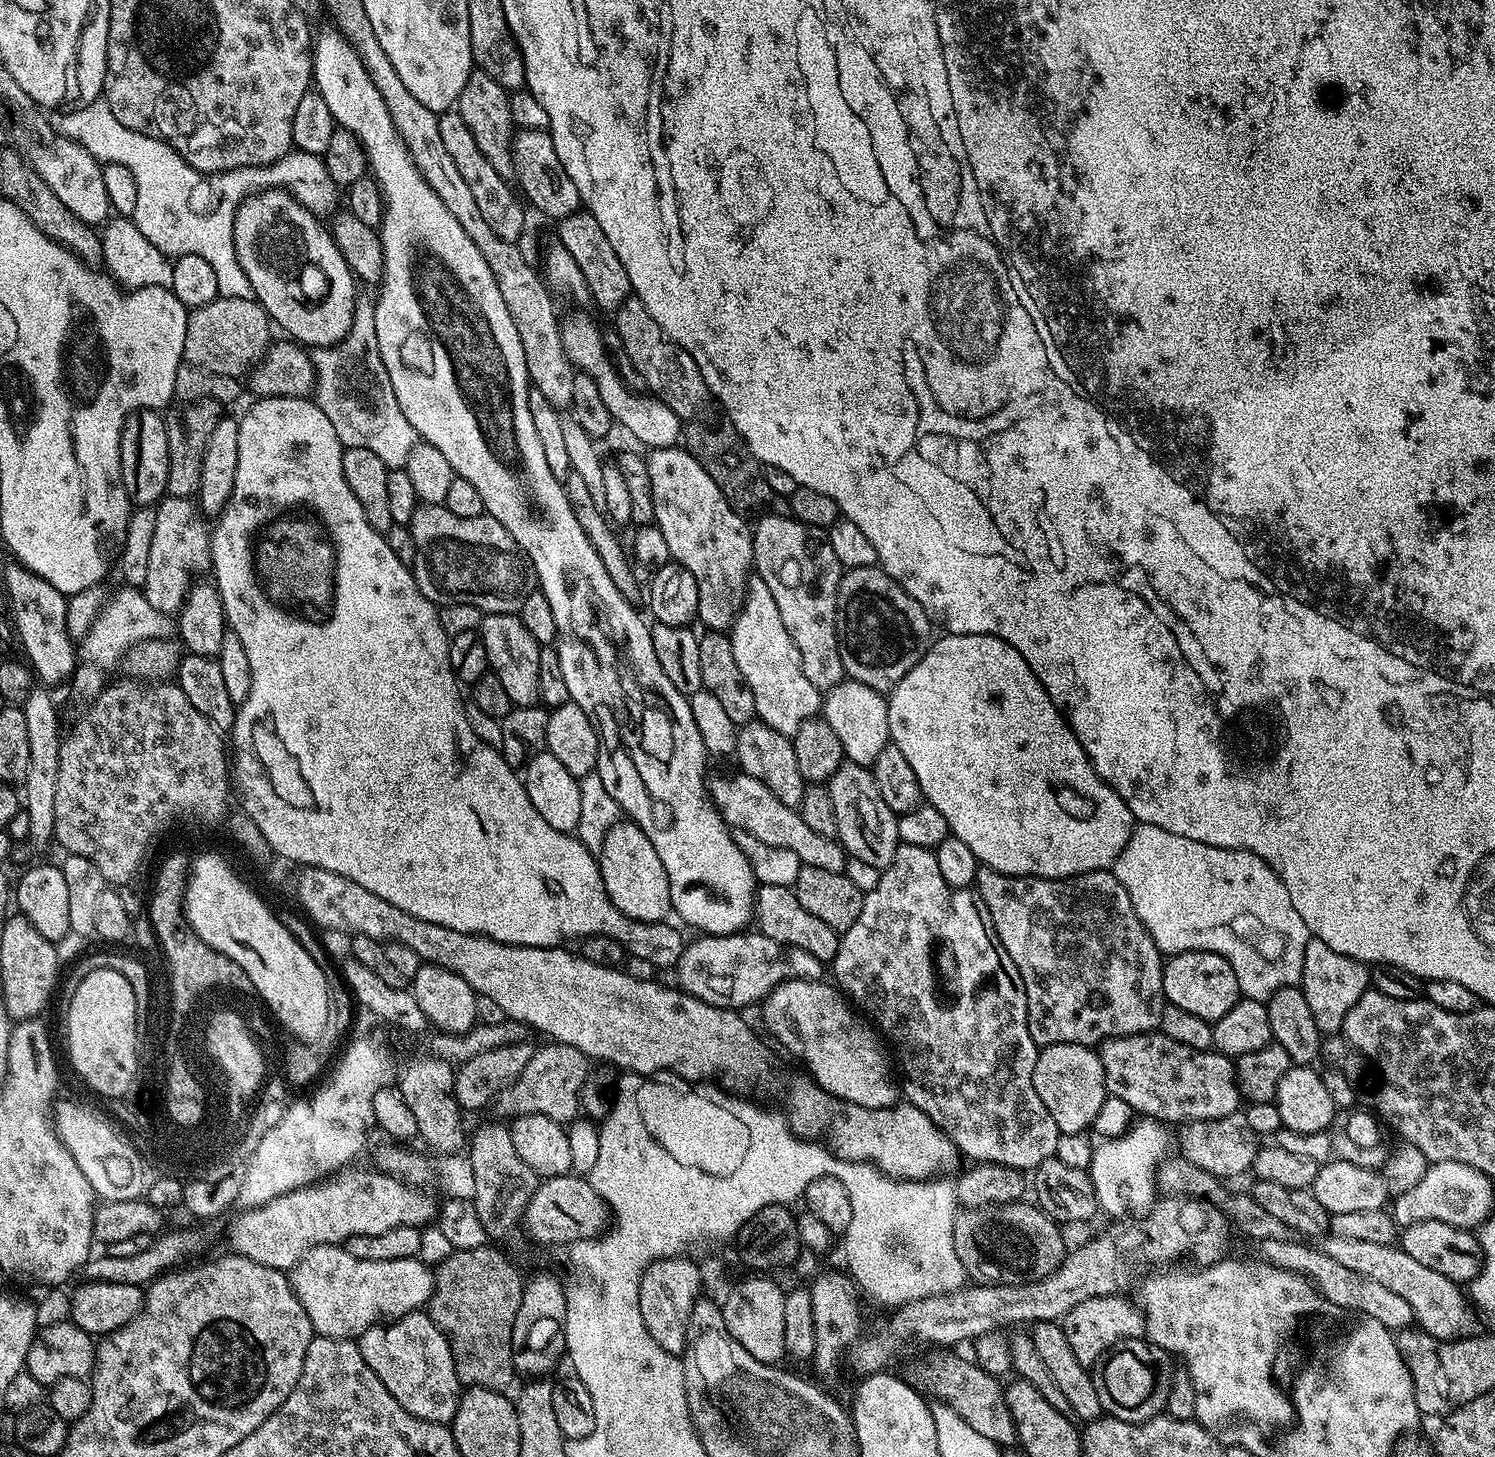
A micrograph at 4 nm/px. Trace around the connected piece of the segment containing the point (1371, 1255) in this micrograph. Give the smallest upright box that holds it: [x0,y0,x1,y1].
[1320,1235,1472,1340]

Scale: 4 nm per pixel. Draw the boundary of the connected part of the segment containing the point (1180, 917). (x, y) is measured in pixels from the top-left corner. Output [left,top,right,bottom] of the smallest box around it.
[1110,823,1310,1002]

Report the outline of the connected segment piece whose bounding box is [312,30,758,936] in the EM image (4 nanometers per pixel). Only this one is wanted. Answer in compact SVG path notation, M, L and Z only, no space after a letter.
M331 30L324 32L315 37L314 51L312 54L312 74L314 77L315 91L319 92L322 98L326 98L326 106L330 106L330 114L335 118L337 125L346 129L350 134L356 136L357 142L364 149L364 157L368 160L370 176L379 188L379 193L383 201L383 216L378 227L380 245L382 246L382 258L384 259L384 276L380 279L378 291L380 297L375 297L376 314L374 320L374 330L378 334L378 350L382 354L382 366L386 366L386 374L390 374L390 386L394 386L394 398L398 398L398 406L402 406L402 414L406 414L406 422L414 426L417 437L423 443L434 446L442 450L446 462L450 462L453 473L459 479L470 482L474 490L482 497L484 510L487 515L492 516L518 542L521 552L524 553L531 571L534 573L534 580L538 583L539 591L544 593L546 602L550 602L550 610L554 610L554 626L556 627L556 643L554 645L558 654L558 662L562 666L562 679L566 682L569 701L591 716L595 726L596 733L600 739L598 746L598 762L596 763L595 775L602 778L602 786L606 786L606 794L618 802L621 813L631 823L638 825L642 834L650 838L654 850L658 850L658 858L662 858L662 866L666 866L666 878L670 882L670 898L672 899L672 912L680 915L686 923L692 928L701 928L701 933L709 936L731 936L734 932L747 929L750 921L754 916L754 897L758 887L758 881L752 875L750 862L742 854L742 850L736 845L736 836L730 831L724 819L716 811L715 804L712 803L708 795L708 785L706 775L704 776L704 758L706 751L703 744L703 736L699 733L698 726L694 722L694 714L691 713L689 697L683 696L678 690L674 690L670 678L666 678L662 666L658 666L658 654L654 654L654 642L652 641L652 629L642 617L636 613L636 608L632 605L633 601L624 596L618 586L606 574L606 566L602 566L602 558L598 558L598 550L586 538L586 530L578 522L574 510L568 501L568 493L565 485L550 474L550 466L546 463L546 454L542 450L542 442L538 438L538 433L534 431L534 421L530 418L530 406L528 405L528 390L530 381L528 371L526 370L526 354L522 354L522 338L518 338L518 326L514 326L514 318L510 318L510 310L506 310L506 302L502 298L502 293L498 291L498 282L494 282L494 274L490 266L486 266L486 258L482 258L482 252L474 242L470 242L470 234L462 230L458 223L458 218L446 210L446 202L430 190L430 186L422 178L418 166L412 161L412 156L408 148L404 145L404 140L398 134L394 126L394 118L390 116L390 110L386 110L386 102L382 94L378 94L378 86L370 78L366 66L360 61L360 55L354 50L354 46L344 37L343 32Z

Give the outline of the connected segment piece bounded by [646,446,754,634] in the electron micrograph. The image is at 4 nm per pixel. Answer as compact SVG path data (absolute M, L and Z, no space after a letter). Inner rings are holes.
M675 446L671 448L653 448L647 453L648 469L650 470L650 486L654 494L654 524L666 538L669 557L680 564L698 582L698 610L699 623L704 623L705 629L721 634L727 633L736 623L737 616L744 609L744 598L748 595L748 582L753 571L752 563L752 534L753 529L745 517L739 516L732 509L730 502L718 490L718 482L702 470L687 448Z

